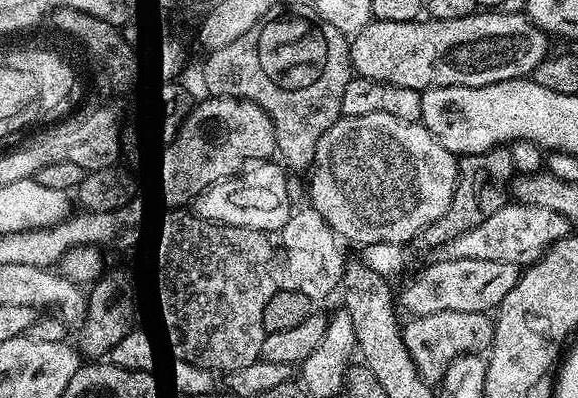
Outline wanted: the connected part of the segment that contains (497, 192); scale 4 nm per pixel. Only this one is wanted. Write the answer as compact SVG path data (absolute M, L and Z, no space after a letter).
M508 145L490 148L482 154L466 154L457 163L457 187L451 196L451 208L439 216L426 230L421 231L419 242L425 246L440 248L446 246L455 236L463 236L477 224L483 224L487 216L499 212L499 208L507 205L507 190L501 185L508 183L514 177L512 152Z

